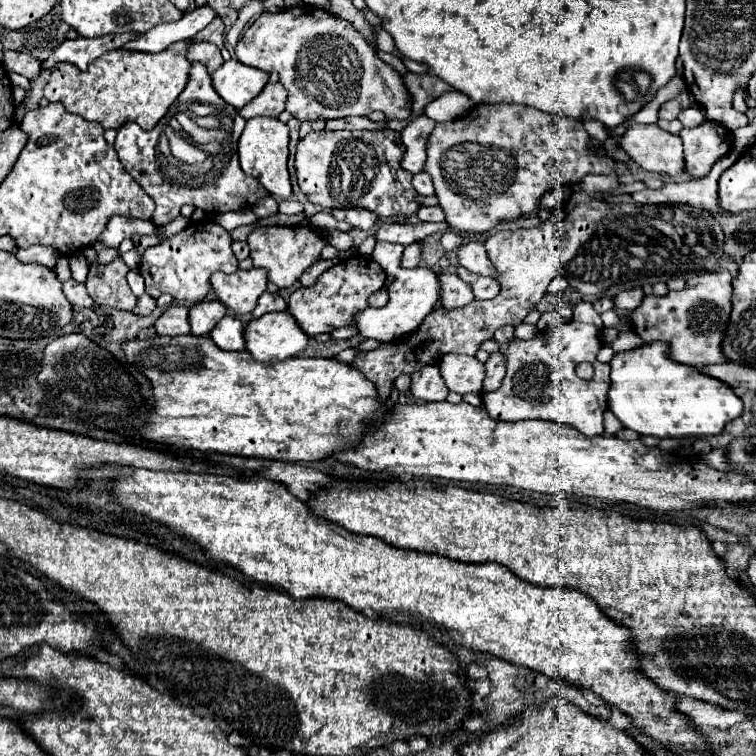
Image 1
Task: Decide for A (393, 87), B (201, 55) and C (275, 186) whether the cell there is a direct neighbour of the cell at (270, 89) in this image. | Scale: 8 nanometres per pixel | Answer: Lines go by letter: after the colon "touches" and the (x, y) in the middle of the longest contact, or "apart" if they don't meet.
A: touches (287, 93)
B: apart
C: touches (262, 115)

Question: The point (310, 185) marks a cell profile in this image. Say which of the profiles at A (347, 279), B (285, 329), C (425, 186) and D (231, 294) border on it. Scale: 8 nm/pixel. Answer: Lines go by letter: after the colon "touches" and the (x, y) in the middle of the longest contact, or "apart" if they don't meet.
A: apart
B: apart
C: touches (412, 184)
D: apart

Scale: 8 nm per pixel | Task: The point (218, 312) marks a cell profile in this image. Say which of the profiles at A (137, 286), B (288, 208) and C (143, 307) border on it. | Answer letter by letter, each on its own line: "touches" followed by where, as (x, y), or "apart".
A: apart
B: apart
C: apart

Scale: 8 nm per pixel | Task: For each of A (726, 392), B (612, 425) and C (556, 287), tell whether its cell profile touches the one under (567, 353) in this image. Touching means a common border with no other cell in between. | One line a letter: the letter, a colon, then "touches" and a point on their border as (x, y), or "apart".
A: touches (610, 387)
B: touches (603, 421)
C: apart

